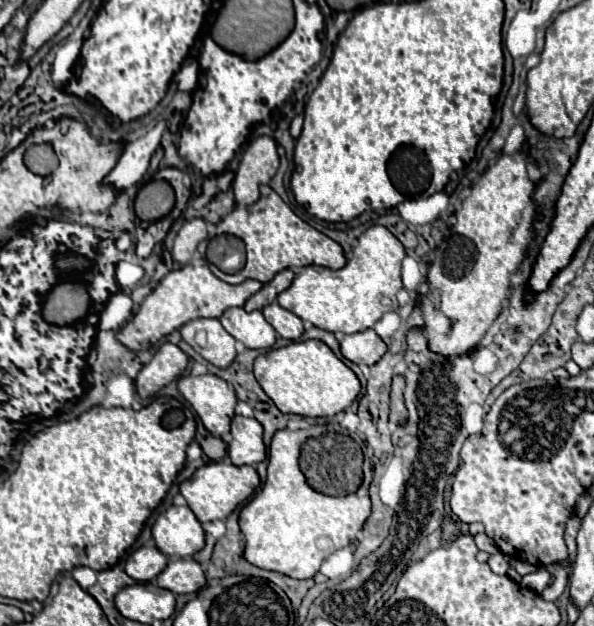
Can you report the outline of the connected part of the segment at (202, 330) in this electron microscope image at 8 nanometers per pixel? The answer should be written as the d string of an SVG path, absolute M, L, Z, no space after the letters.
M200 318L190 320L180 328L182 338L210 364L218 368L226 368L236 358L236 340L222 328L216 318Z

